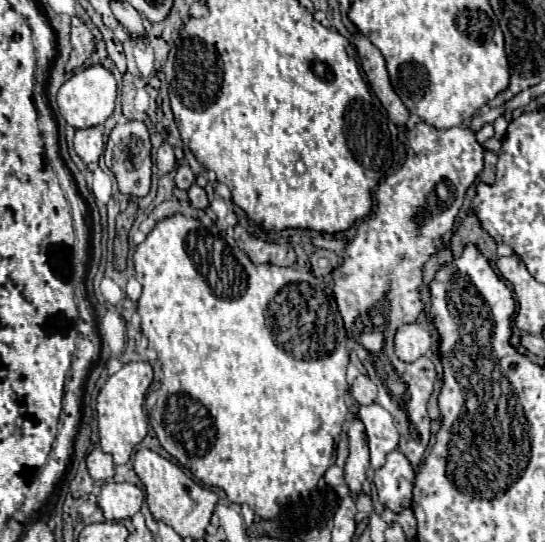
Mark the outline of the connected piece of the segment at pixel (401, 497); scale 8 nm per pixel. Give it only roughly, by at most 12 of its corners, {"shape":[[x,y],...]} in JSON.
{"shape":[[390,451],[374,471],[380,501],[398,513],[410,505],[414,469]]}

